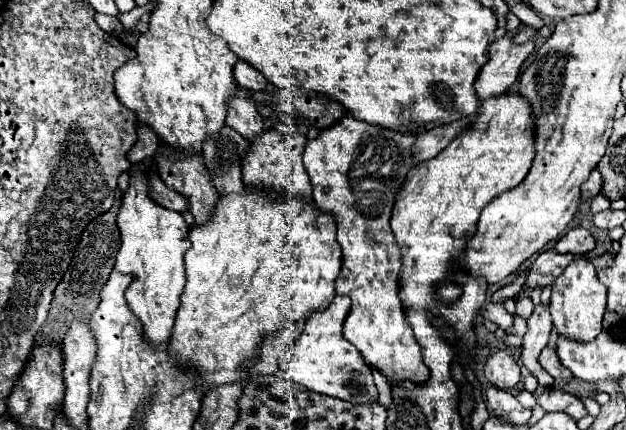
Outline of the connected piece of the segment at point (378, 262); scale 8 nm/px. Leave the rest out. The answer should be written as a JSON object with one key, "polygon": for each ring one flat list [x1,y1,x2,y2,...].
{"polygon":[[345,116,309,140,303,152,303,164,313,186,313,200,337,220,337,242,343,250,343,266,335,290,353,302,343,326,345,340,349,340,361,352,363,360,377,368,391,386,401,386,407,380,413,384,429,380,429,368,425,368,421,360,421,348,413,336,413,328,407,324,405,306,399,298,401,250,389,226,395,194,413,168,413,142,415,134,383,130]]}

